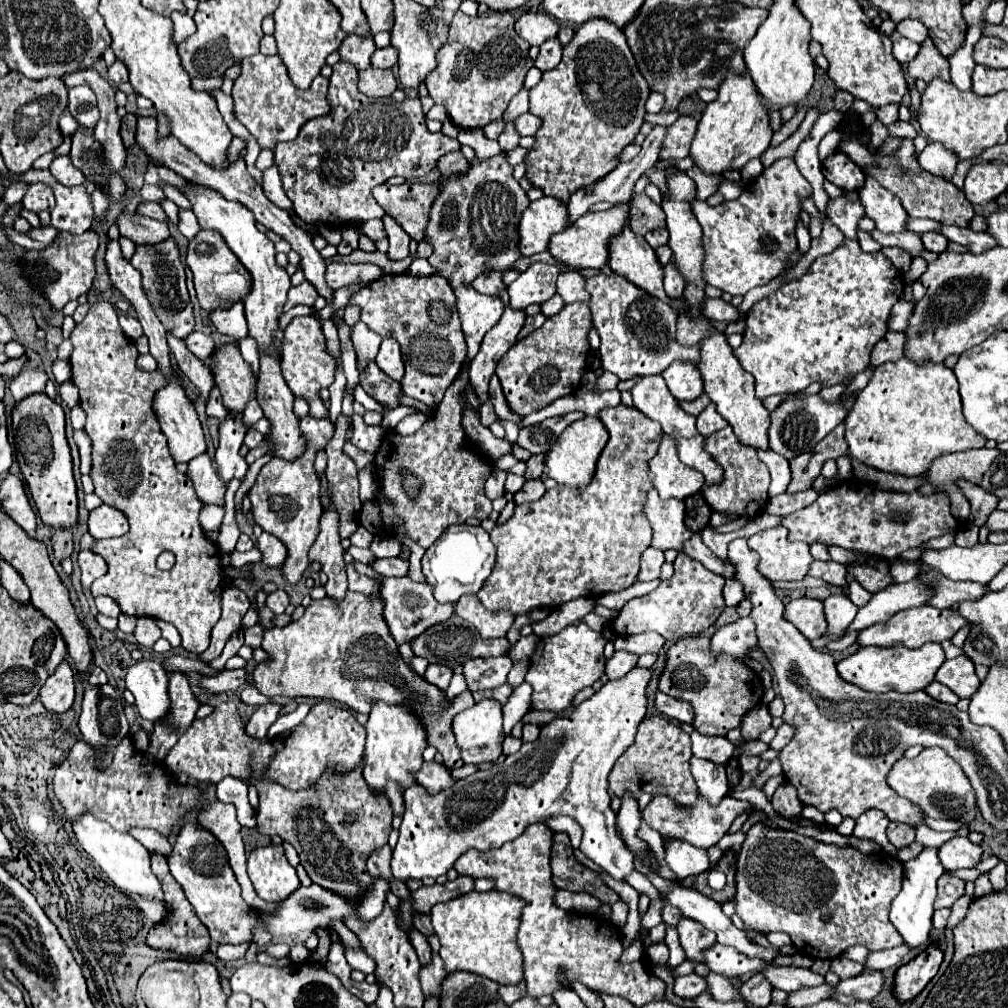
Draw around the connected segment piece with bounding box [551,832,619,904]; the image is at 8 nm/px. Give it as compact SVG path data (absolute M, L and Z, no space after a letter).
M555 832L553 836L551 870L553 870L553 884L559 890L587 892L599 898L603 904L615 904L615 900L619 900L617 892L611 890L597 872L577 862L577 858L573 856L573 848L569 844L569 836L565 832Z

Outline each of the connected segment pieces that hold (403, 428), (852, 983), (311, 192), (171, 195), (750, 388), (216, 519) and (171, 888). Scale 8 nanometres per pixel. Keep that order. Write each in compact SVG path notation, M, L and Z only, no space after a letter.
M417 412L417 414L411 414L411 416L405 416L395 428L393 428L393 432L395 434L399 434L399 436L409 436L409 434L413 434L413 432L417 432L423 424L425 424L425 414L423 412Z
M863 972L855 978L841 980L837 986L837 992L853 996L857 1000L873 1000L883 990L885 978L881 972Z
M337 62L333 66L333 74L329 78L327 102L331 106L331 114L309 120L301 128L295 140L277 144L273 150L275 162L279 166L279 174L283 180L283 188L289 200L293 202L293 210L305 222L345 226L355 222L367 222L371 218L383 218L385 210L371 196L371 190L375 186L385 184L387 178L395 174L421 178L429 170L433 170L433 166L443 154L451 150L459 150L457 140L447 138L443 134L431 134L427 130L425 114L421 110L419 98L405 98L403 102L397 102L393 98L369 98L367 102L367 96L363 96L363 104L361 104L361 94L357 90L357 70L347 62Z
M163 186L163 190L165 190L167 198L169 198L169 200L173 200L179 208L187 208L187 210L191 210L191 206L193 206L193 204L191 204L191 202L189 202L189 200L179 192L179 190L175 190L173 186Z
M713 332L713 336L701 340L699 346L701 346L701 364L697 368L703 374L705 394L711 398L711 402L715 402L717 412L723 414L723 418L729 422L729 426L733 428L741 444L747 444L755 450L767 450L769 448L769 442L767 442L769 412L761 404L761 400L755 396L755 380L749 376L749 372L743 372L739 360L735 360L725 334Z
M203 506L201 508L199 522L201 522L201 526L203 526L205 532L219 530L221 520L223 520L223 508L219 508L219 506Z
M151 852L151 870L155 872L155 876L159 878L161 882L161 890L163 890L163 900L167 904L167 916L163 918L163 922L155 924L155 928L151 928L147 932L147 938L145 938L145 944L149 948L159 948L163 952L175 952L179 954L181 958L201 958L209 948L211 948L211 938L209 938L209 932L207 928L201 924L201 920L195 916L189 900L183 896L183 890L179 888L177 880L171 876L169 868L167 868L167 862L165 862L165 856L157 854L157 852Z

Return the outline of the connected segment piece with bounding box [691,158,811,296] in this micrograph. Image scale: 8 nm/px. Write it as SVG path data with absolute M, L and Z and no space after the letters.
M779 158L737 200L719 206L707 206L695 200L691 212L703 228L705 282L731 296L745 296L751 288L763 286L779 276L789 266L787 256L797 248L795 220L801 212L801 198L807 196L811 196L811 184L799 174L793 158Z

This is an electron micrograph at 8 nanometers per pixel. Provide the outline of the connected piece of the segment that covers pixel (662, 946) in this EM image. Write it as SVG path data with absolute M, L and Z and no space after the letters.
M665 942L649 944L647 946L647 958L653 964L667 964L667 960L669 960L669 948L667 948L667 944Z

